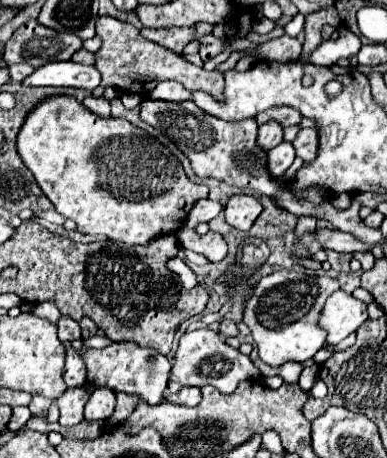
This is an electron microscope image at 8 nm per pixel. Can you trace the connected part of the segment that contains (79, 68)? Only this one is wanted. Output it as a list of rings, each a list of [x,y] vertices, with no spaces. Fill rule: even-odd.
[[[73,61],[47,63],[35,69],[23,85],[31,87],[77,87],[93,91],[101,83],[101,75],[93,65],[79,65]]]

